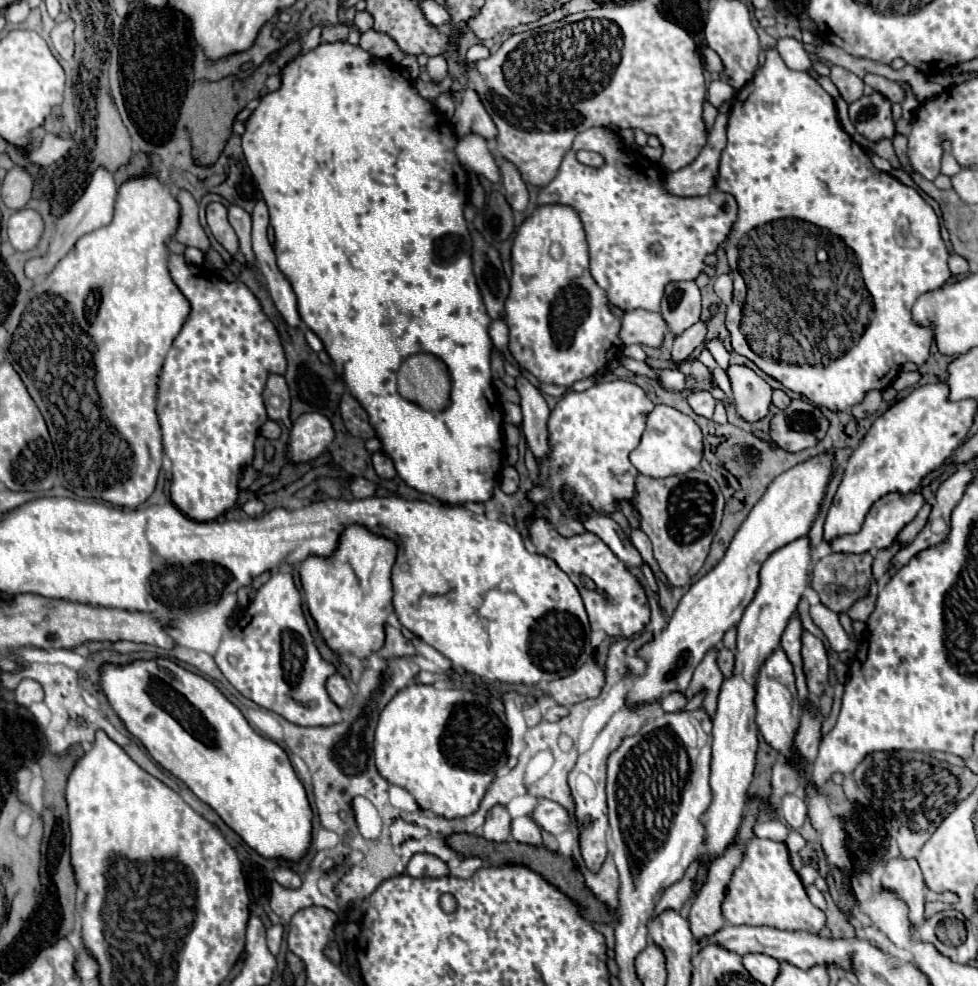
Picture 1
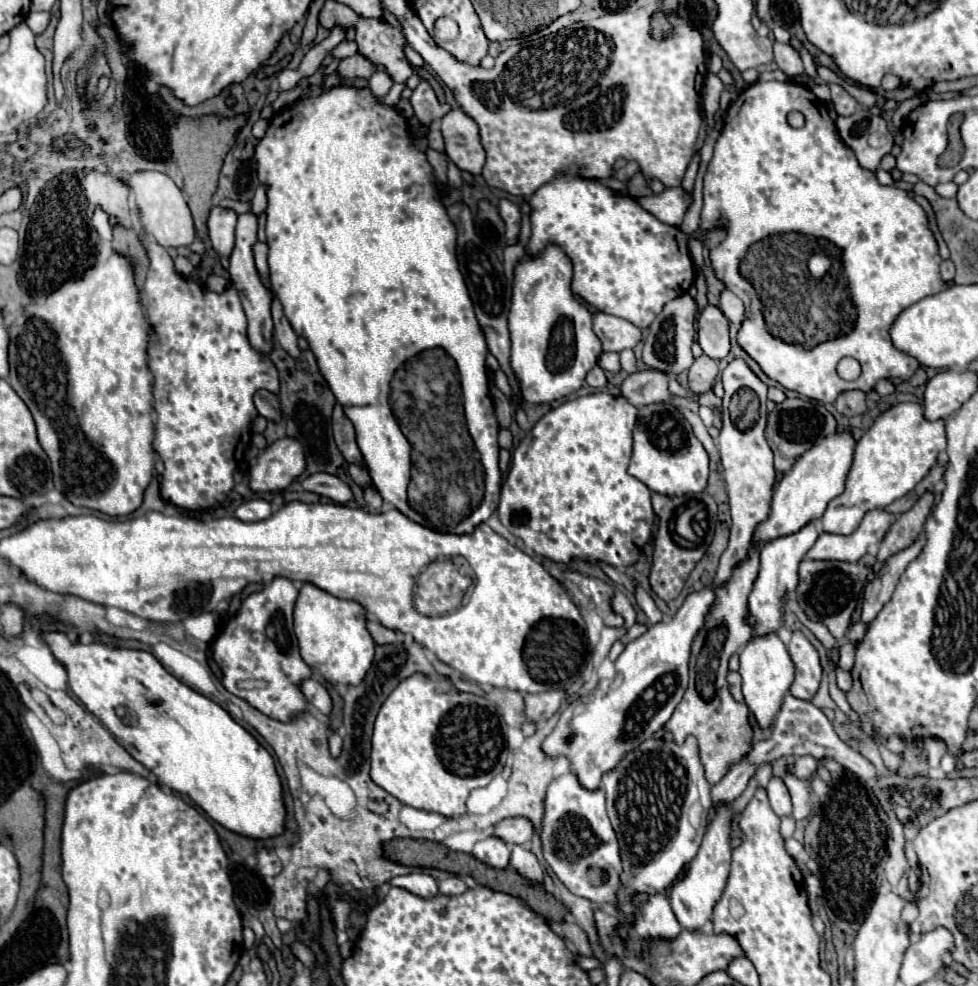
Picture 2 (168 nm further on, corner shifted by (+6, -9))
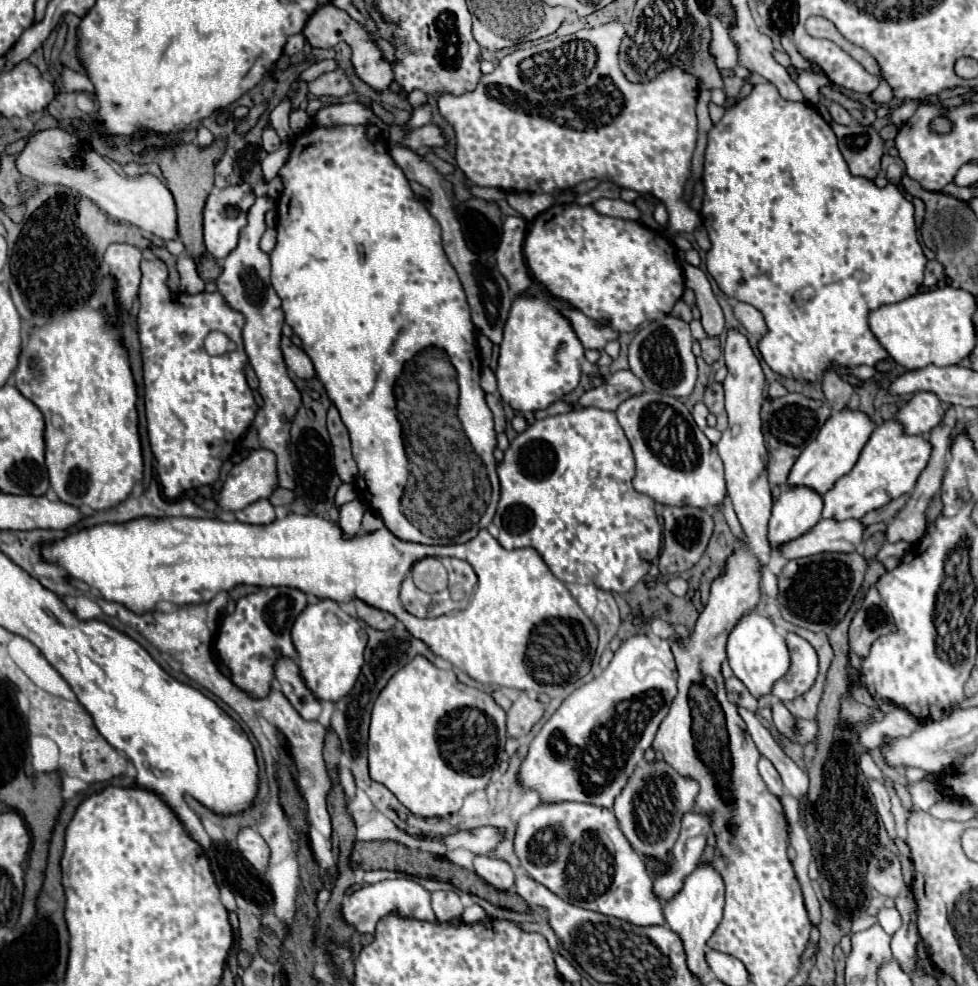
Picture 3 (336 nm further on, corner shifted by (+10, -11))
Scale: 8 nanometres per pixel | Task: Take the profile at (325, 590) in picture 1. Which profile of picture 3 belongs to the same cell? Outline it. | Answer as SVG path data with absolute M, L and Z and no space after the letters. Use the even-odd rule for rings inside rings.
M321 599L319 603L307 605L295 619L291 637L299 657L299 673L315 699L335 703L353 689L367 645L367 631L355 617L341 611L335 601Z

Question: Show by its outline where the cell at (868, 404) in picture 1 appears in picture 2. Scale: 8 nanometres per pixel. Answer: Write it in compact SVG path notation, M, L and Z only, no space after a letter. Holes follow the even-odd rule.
M847 391L841 393L839 399L835 401L835 409L845 415L845 417L855 417L855 415L863 415L867 411L867 403L865 403L865 393L863 391Z

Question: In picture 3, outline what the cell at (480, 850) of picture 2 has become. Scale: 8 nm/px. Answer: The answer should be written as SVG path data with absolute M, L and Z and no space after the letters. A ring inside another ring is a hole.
M485 855L475 857L475 873L499 891L511 891L515 885L513 869L505 861L499 861L499 859L491 859Z

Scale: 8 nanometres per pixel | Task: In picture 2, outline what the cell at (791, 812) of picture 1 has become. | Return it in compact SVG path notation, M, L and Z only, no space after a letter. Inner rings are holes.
M773 779L767 785L767 795L769 795L769 803L771 809L779 815L779 817L791 817L791 797L789 791L785 787L785 783L781 779Z

